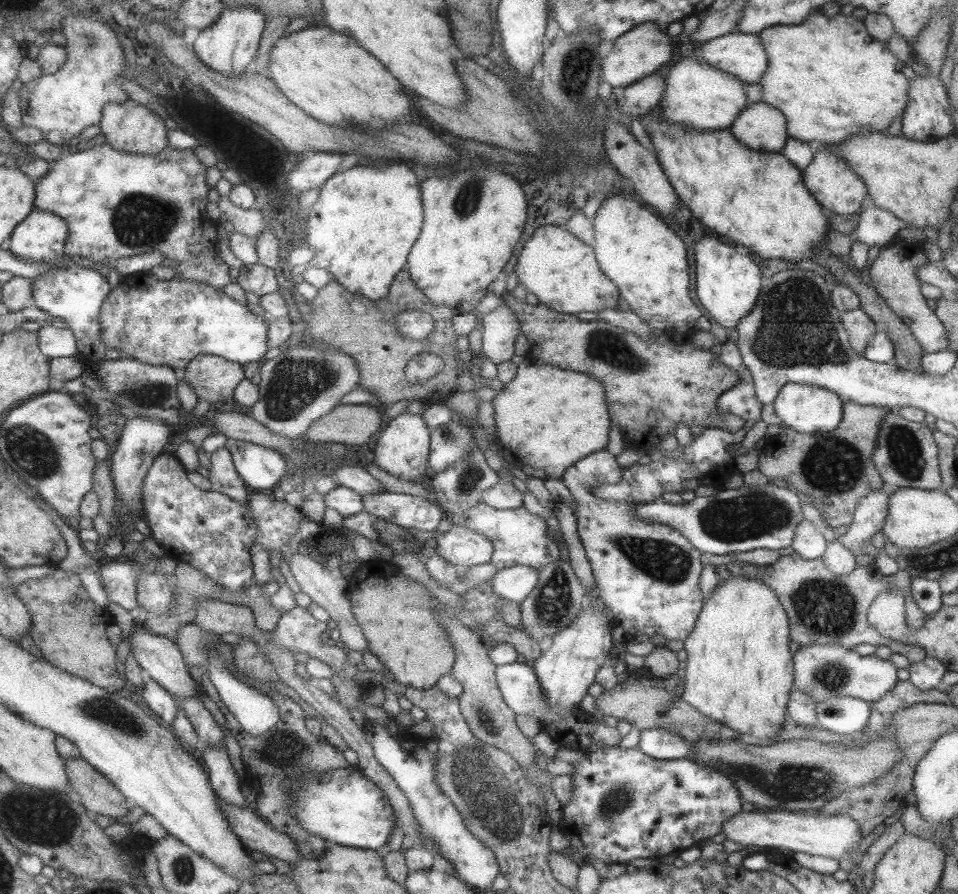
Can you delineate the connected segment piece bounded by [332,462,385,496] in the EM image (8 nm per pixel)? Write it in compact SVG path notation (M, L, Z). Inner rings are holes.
M364 463L342 464L340 468L336 468L332 476L340 487L347 486L362 496L364 494L378 494L380 490L385 490L380 485L380 481L368 473Z

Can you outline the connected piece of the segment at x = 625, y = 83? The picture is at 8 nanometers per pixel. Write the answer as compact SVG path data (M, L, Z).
M642 22L622 34L614 42L612 52L601 61L601 80L610 84L615 92L635 84L642 78L654 75L672 58L672 37L660 30L656 22Z

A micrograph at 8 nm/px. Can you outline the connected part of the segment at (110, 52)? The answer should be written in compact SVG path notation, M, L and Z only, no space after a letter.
M66 15L61 20L67 60L54 75L42 75L32 83L24 83L19 92L23 125L42 131L42 141L63 145L84 129L98 125L108 103L122 103L129 95L121 87L126 56L122 44L110 25L92 17Z

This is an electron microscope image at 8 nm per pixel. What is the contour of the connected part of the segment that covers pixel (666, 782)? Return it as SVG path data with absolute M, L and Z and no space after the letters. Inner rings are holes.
M621 745L617 747L600 747L596 751L587 752L585 759L580 759L570 763L574 767L574 773L571 774L572 783L574 783L574 796L570 798L570 802L567 802L563 806L563 818L560 820L560 825L557 827L562 834L569 836L570 840L570 850L560 850L560 853L564 855L569 855L572 861L576 861L577 857L580 857L580 862L590 863L592 859L598 859L604 861L604 863L626 863L629 864L632 858L660 858L665 854L670 854L670 852L681 852L690 848L694 845L703 844L707 838L714 836L719 832L722 832L722 824L726 820L733 818L736 814L742 811L743 798L740 796L740 791L738 787L734 785L734 781L724 773L712 769L698 761L691 760L691 758L686 759L674 759L674 760L656 760L644 752L640 751L638 747L625 748Z

